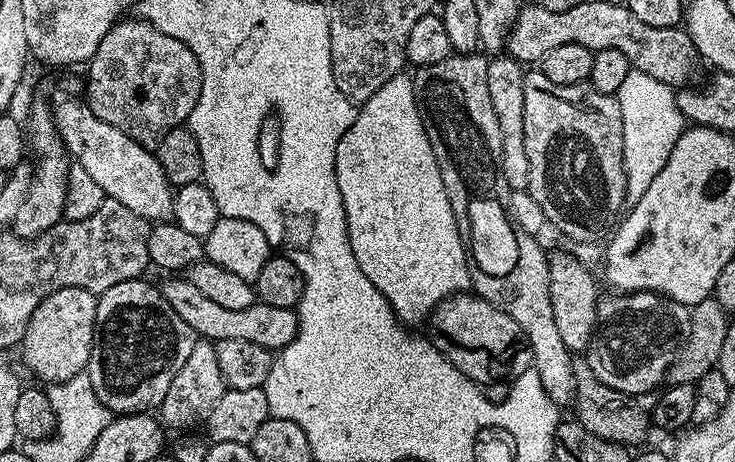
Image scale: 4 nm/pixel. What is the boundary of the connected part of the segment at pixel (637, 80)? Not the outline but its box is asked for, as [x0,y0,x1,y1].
[616,71,686,206]

